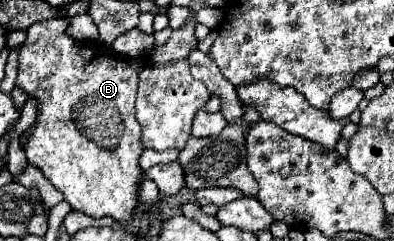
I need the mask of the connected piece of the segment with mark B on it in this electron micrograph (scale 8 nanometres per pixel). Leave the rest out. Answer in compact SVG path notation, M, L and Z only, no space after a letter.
M58 16L58 18L48 18L48 20L40 20L36 24L32 24L28 28L28 38L24 42L24 46L18 52L18 78L16 78L16 86L20 90L24 90L28 96L36 98L38 102L38 116L36 122L32 124L30 136L26 138L26 156L28 156L28 164L36 166L38 170L42 170L42 174L64 194L64 200L72 204L74 210L80 210L92 218L102 218L102 216L112 216L118 224L124 224L126 220L130 220L132 210L136 208L138 202L138 186L140 186L140 178L142 178L142 168L138 166L138 158L144 150L142 146L142 134L140 134L140 126L134 114L134 102L136 102L136 90L138 90L138 72L146 66L146 62L138 60L138 58L126 58L118 52L114 52L114 48L110 46L102 46L102 42L78 42L76 38L68 36L66 28L70 24L68 16Z

